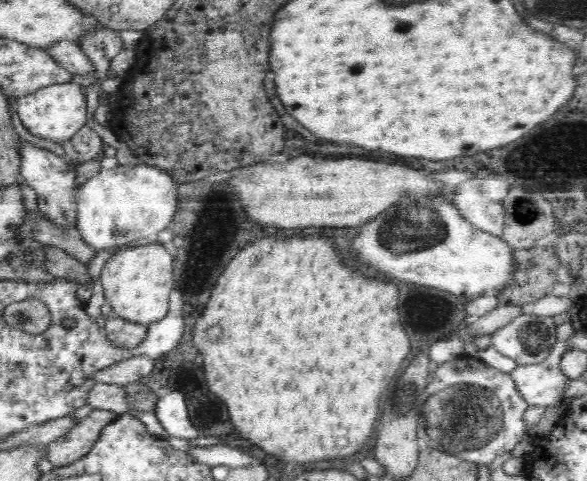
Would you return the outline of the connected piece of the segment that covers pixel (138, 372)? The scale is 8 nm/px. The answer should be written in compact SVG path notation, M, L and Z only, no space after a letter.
M133 356L127 360L115 362L101 372L95 372L93 379L97 382L117 384L123 387L125 384L137 382L137 380L151 374L153 366L155 366L155 361L148 356Z

